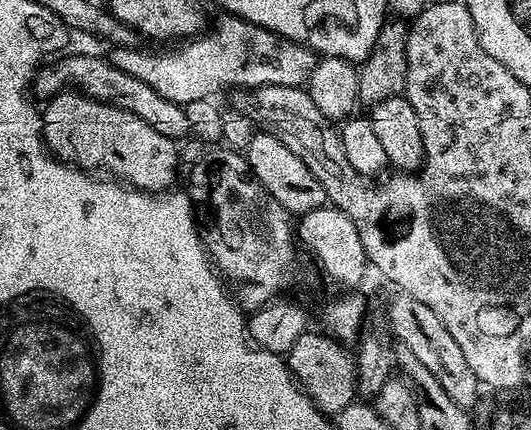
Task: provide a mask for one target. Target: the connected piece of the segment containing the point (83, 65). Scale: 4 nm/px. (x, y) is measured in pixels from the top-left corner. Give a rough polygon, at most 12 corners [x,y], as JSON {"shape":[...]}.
{"shape":[[71,56],[44,63],[36,97],[70,86],[129,110],[157,134],[191,131],[184,105],[161,98],[110,59]]}

